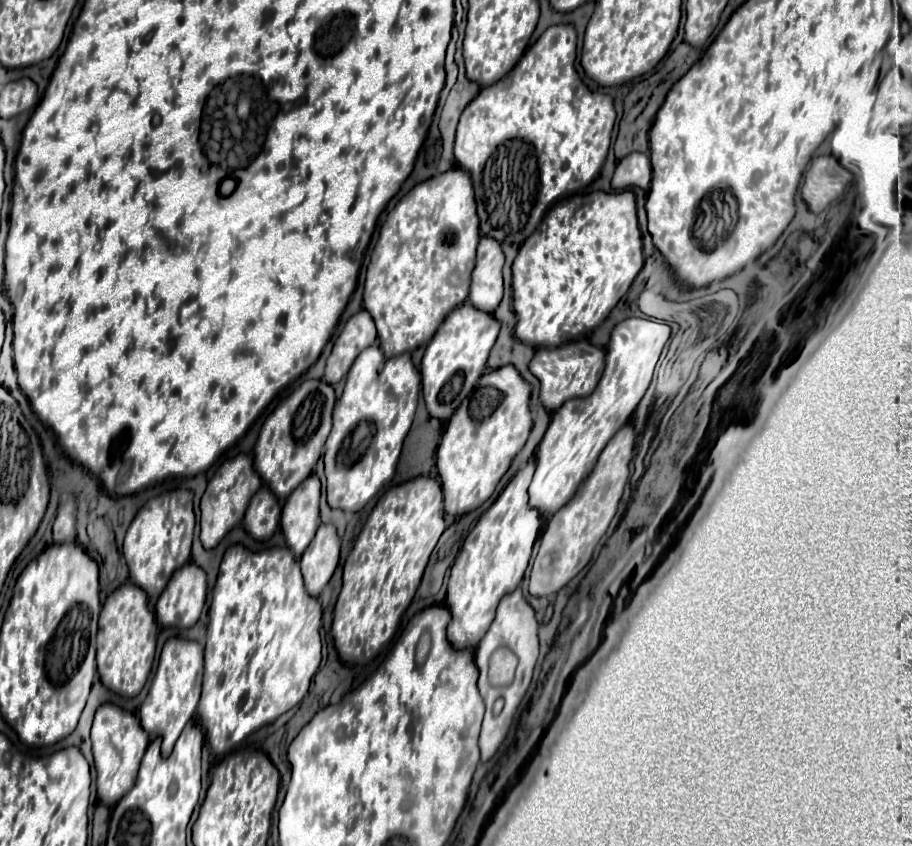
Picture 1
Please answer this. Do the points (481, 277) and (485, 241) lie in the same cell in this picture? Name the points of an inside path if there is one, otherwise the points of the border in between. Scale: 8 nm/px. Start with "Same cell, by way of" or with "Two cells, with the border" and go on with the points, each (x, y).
Same cell, by way of (487, 266), (491, 254)

